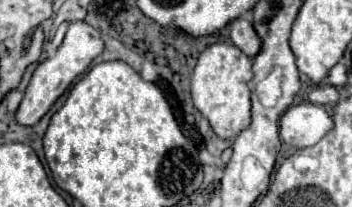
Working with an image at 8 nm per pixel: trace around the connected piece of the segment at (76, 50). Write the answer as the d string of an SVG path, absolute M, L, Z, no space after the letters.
M74 21L70 23L66 37L62 41L62 45L58 47L56 55L52 59L42 61L32 79L28 89L24 91L24 99L16 111L16 119L20 125L34 125L40 121L40 117L52 107L52 103L68 89L68 85L80 75L86 73L86 69L90 67L92 59L96 59L100 53L104 51L104 41L100 37L100 31L96 27L92 27L88 21Z

